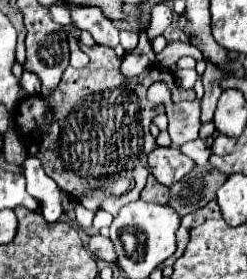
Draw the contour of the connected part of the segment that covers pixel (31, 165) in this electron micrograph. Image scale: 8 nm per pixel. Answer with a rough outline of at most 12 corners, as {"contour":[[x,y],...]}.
{"contour":[[27,157],[27,191],[39,201],[43,217],[65,213],[63,193],[45,175],[37,157]]}

